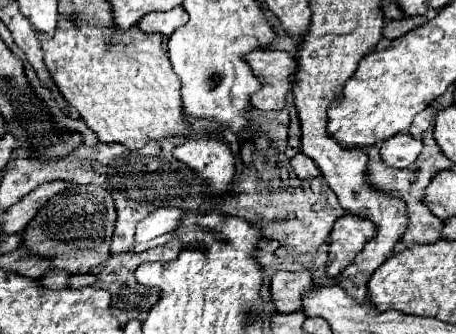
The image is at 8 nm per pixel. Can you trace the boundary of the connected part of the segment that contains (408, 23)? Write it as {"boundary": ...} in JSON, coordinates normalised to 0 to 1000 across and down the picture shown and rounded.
{"boundary":[[[888,48],[879,60],[853,60],[844,90],[840,90],[840,108],[853,114],[853,120],[866,120],[866,114],[893,102],[897,90],[914,84],[928,66],[932,66],[932,48]]]}

